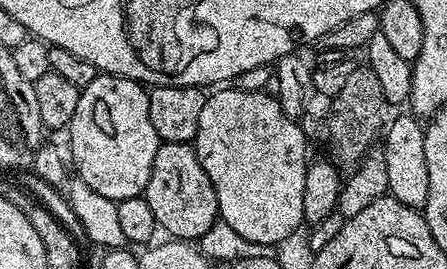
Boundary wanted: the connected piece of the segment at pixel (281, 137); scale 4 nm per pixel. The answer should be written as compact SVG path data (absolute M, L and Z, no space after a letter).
M222 86L211 91L204 102L204 111L200 113L200 126L196 130L192 147L200 166L204 166L204 174L212 182L216 190L216 202L218 203L218 215L229 226L232 226L236 233L243 238L248 238L251 242L281 245L281 240L286 240L298 227L303 227L304 221L304 178L306 177L306 166L308 155L306 156L306 136L302 133L301 123L297 119L290 117L281 109L280 102L270 93L263 90L261 92L245 92L236 86Z

